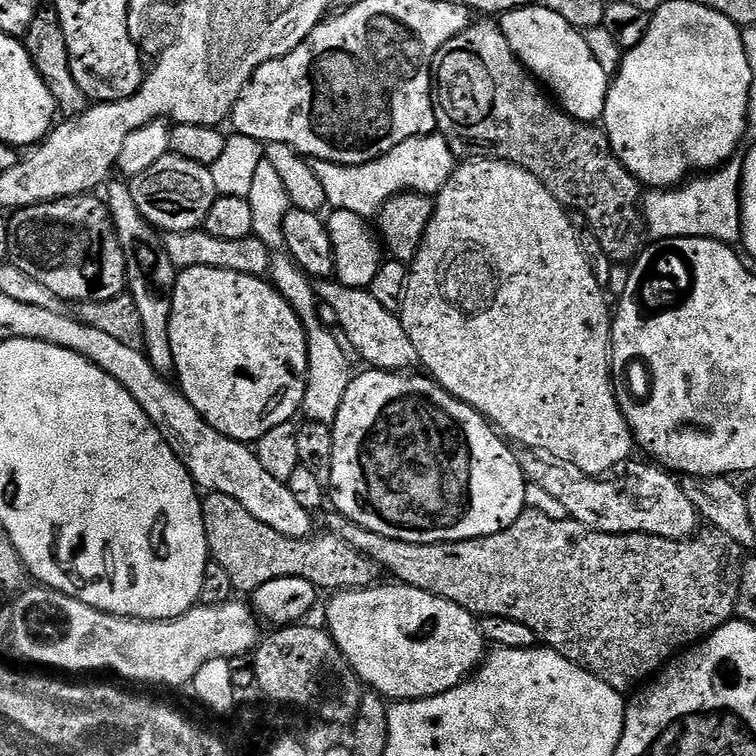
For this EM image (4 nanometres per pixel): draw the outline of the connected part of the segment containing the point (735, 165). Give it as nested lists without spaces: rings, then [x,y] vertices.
[[[733,158],[707,178],[696,178],[700,180],[694,181],[693,184],[685,183],[675,190],[652,190],[656,192],[650,193],[649,196],[647,193],[642,200],[642,215],[647,235],[651,239],[653,236],[656,239],[653,241],[656,242],[704,240],[735,245],[741,239],[740,184],[743,168],[743,163]]]

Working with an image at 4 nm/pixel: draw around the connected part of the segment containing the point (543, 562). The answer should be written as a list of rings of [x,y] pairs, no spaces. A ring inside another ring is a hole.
[[[537,514],[534,518],[520,516],[505,532],[500,532],[496,536],[489,536],[486,540],[465,543],[463,546],[456,546],[451,550],[445,550],[440,546],[433,546],[427,550],[410,550],[407,544],[399,544],[396,540],[382,538],[378,534],[367,532],[365,528],[352,526],[347,530],[349,531],[348,536],[346,535],[347,543],[365,558],[371,560],[377,569],[384,571],[385,568],[386,571],[393,572],[396,575],[393,577],[399,583],[410,584],[412,587],[428,592],[432,596],[448,600],[451,604],[458,605],[476,618],[487,618],[489,621],[509,619],[510,622],[521,623],[522,626],[533,631],[537,641],[543,647],[555,652],[563,660],[569,660],[577,668],[587,672],[589,676],[596,677],[604,687],[613,688],[614,691],[621,694],[627,693],[627,688],[633,687],[632,689],[635,689],[637,686],[651,681],[673,658],[699,644],[701,640],[707,640],[722,625],[729,623],[733,619],[738,603],[737,577],[735,575],[733,577],[727,576],[724,573],[728,568],[728,556],[722,549],[715,548],[712,544],[689,543],[687,546],[631,548],[628,545],[631,543],[627,539],[615,536],[598,536],[587,530],[577,530],[571,523],[557,522],[541,514]]]

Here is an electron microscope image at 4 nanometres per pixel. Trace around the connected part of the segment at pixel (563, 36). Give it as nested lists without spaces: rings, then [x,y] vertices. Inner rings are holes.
[[[508,14],[499,21],[516,59],[533,77],[538,78],[539,83],[554,97],[555,103],[573,120],[585,126],[595,125],[604,114],[610,77],[598,66],[585,37],[551,14],[520,15],[524,14]]]

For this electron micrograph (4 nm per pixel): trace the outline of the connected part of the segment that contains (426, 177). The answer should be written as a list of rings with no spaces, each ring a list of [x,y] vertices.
[[[433,134],[404,142],[374,163],[346,167],[325,160],[312,160],[310,165],[326,189],[327,203],[333,209],[348,210],[366,220],[375,217],[393,196],[409,191],[425,196],[439,195],[456,169],[456,158],[443,136]]]

